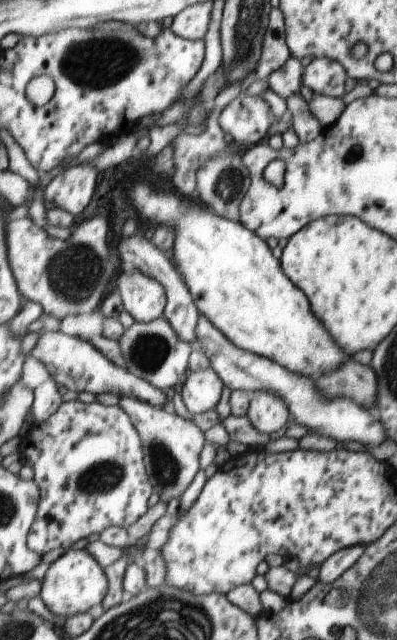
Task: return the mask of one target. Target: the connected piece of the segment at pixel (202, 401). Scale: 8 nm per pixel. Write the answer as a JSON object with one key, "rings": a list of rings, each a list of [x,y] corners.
{"rings":[[[206,365],[196,372],[190,372],[181,390],[189,413],[195,417],[214,411],[221,401],[221,393],[225,386],[220,375]]]}

